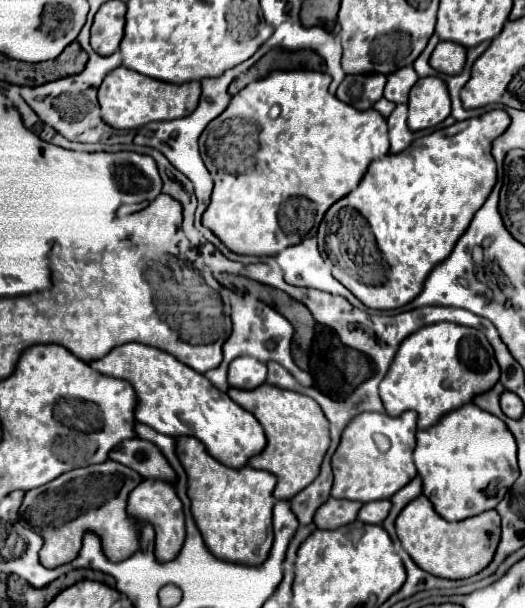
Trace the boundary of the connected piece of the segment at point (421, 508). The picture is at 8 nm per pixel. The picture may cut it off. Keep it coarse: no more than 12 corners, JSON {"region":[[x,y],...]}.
{"region":[[425,496],[395,526],[417,566],[449,580],[493,560],[497,510],[447,522]]}

